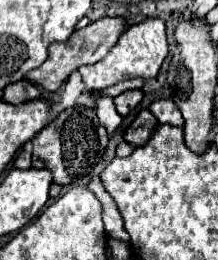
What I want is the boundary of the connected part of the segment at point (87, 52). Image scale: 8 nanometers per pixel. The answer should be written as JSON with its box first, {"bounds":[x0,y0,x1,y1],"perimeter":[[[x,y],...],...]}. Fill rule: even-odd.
{"bounds":[25,18,127,92],"perimeter":[[[103,18],[103,20],[91,22],[83,30],[75,30],[67,42],[51,44],[47,60],[41,64],[41,68],[35,68],[35,72],[29,72],[25,76],[25,80],[29,80],[31,84],[37,84],[37,86],[43,86],[47,92],[57,92],[59,86],[69,78],[71,72],[75,72],[77,68],[81,68],[85,64],[95,64],[99,58],[103,58],[111,50],[111,46],[115,46],[115,42],[119,40],[119,36],[125,28],[127,26],[125,26],[123,18]]]}

